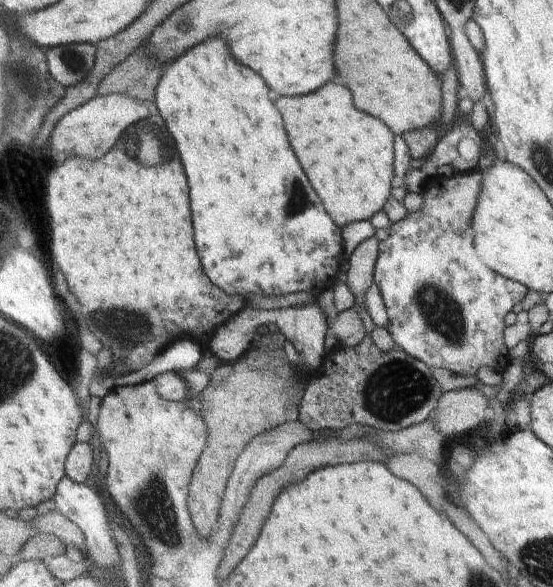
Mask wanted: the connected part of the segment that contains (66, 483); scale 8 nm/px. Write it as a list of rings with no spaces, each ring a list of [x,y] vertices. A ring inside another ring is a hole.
[[[66,476],[60,481],[54,500],[56,502],[56,510],[78,524],[86,533],[88,547],[86,554],[88,554],[88,557],[92,558],[98,566],[106,566],[106,568],[118,570],[122,566],[122,560],[118,556],[118,548],[116,548],[114,540],[112,540],[112,534],[110,534],[110,524],[108,524],[108,515],[110,513],[104,508],[102,496],[98,493],[96,494],[92,488],[77,483]]]

